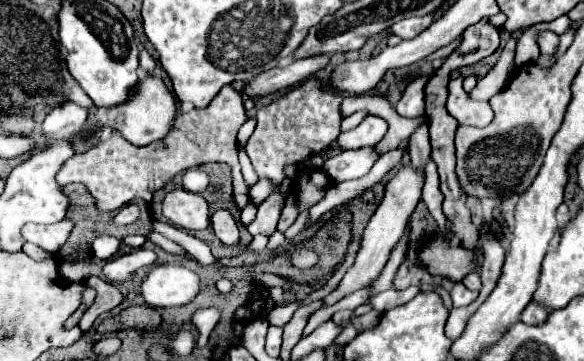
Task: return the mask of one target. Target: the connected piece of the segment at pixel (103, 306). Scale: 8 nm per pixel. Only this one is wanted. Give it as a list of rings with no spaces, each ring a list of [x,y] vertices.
[[[88,277],[86,283],[88,283],[92,289],[96,289],[96,299],[94,299],[94,303],[86,309],[86,313],[82,315],[82,319],[80,319],[80,323],[78,323],[80,329],[84,329],[84,331],[92,328],[96,317],[98,317],[100,313],[112,311],[114,307],[118,307],[118,305],[124,301],[124,295],[122,295],[110,281],[106,281],[106,279]]]

